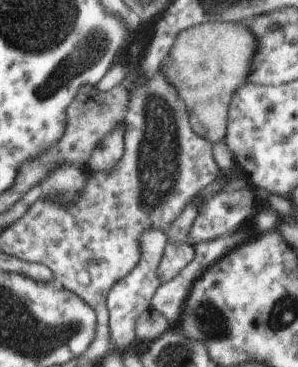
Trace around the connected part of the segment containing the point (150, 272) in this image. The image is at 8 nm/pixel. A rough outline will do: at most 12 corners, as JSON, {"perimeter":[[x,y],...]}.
{"perimeter":[[165,233],[139,237],[141,261],[109,291],[113,347],[134,349],[136,319],[160,287]]}

